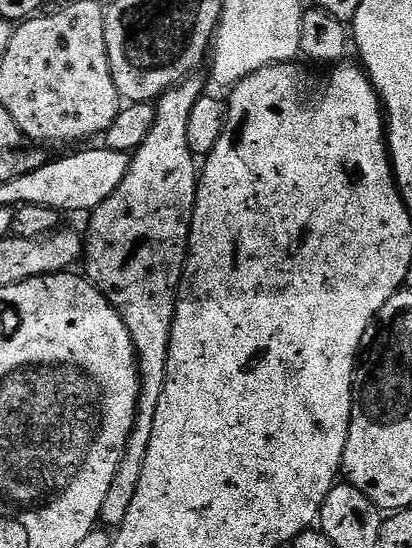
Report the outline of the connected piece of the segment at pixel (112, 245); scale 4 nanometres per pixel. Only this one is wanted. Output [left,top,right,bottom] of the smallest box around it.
[84,76,203,528]

